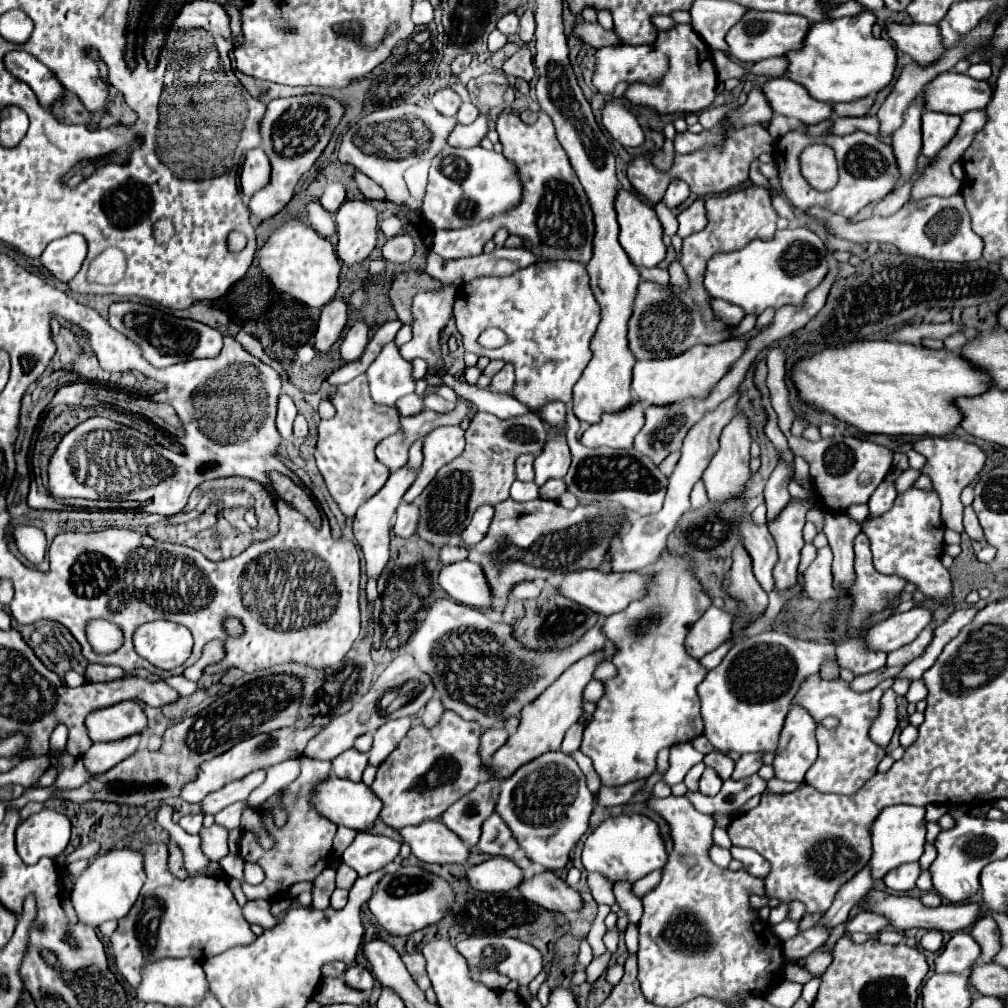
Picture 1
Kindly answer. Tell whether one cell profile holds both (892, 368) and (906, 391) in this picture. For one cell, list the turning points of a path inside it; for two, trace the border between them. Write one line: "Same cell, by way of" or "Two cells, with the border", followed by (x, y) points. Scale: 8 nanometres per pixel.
Same cell, by way of (899, 380)

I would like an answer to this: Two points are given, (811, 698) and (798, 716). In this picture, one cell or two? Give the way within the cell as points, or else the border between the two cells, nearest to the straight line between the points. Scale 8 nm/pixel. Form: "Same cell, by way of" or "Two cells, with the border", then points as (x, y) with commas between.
Two cells, with the border (792, 704), (802, 705), (803, 707), (805, 707), (805, 709), (808, 709), (809, 713), (815, 718), (815, 721), (818, 721), (818, 725)

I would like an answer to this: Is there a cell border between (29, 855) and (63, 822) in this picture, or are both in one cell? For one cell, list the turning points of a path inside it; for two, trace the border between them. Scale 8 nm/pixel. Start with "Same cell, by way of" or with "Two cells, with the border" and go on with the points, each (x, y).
Same cell, by way of (31, 858), (34, 847)

